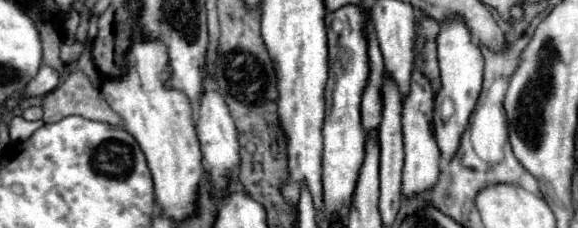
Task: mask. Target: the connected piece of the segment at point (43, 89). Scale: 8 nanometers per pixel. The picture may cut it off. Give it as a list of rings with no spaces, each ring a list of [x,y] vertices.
[[[43,65],[37,73],[37,77],[29,83],[29,89],[25,91],[25,95],[47,95],[51,93],[57,85],[59,85],[59,73],[49,67],[49,65]]]

